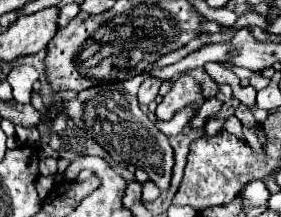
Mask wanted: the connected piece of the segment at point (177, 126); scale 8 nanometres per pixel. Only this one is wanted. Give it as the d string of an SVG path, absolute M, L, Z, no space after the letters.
M185 107L185 109L177 111L177 115L175 115L171 121L159 121L159 119L157 119L157 129L163 131L167 137L177 135L177 133L181 133L181 129L187 125L187 121L191 121L191 117L193 117L193 111L191 111L189 107Z

